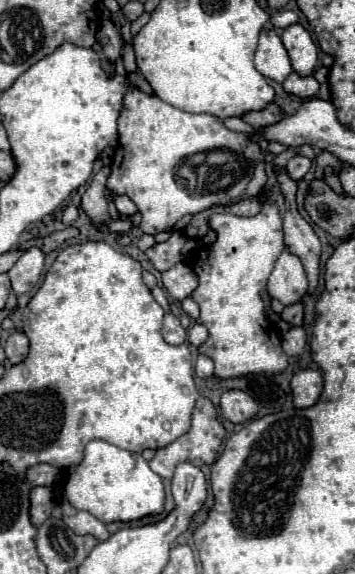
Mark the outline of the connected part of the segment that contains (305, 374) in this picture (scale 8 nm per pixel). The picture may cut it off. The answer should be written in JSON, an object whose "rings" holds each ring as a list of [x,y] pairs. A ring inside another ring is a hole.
{"rings":[[[303,369],[291,379],[295,407],[311,407],[323,391],[323,375],[317,369]]]}

